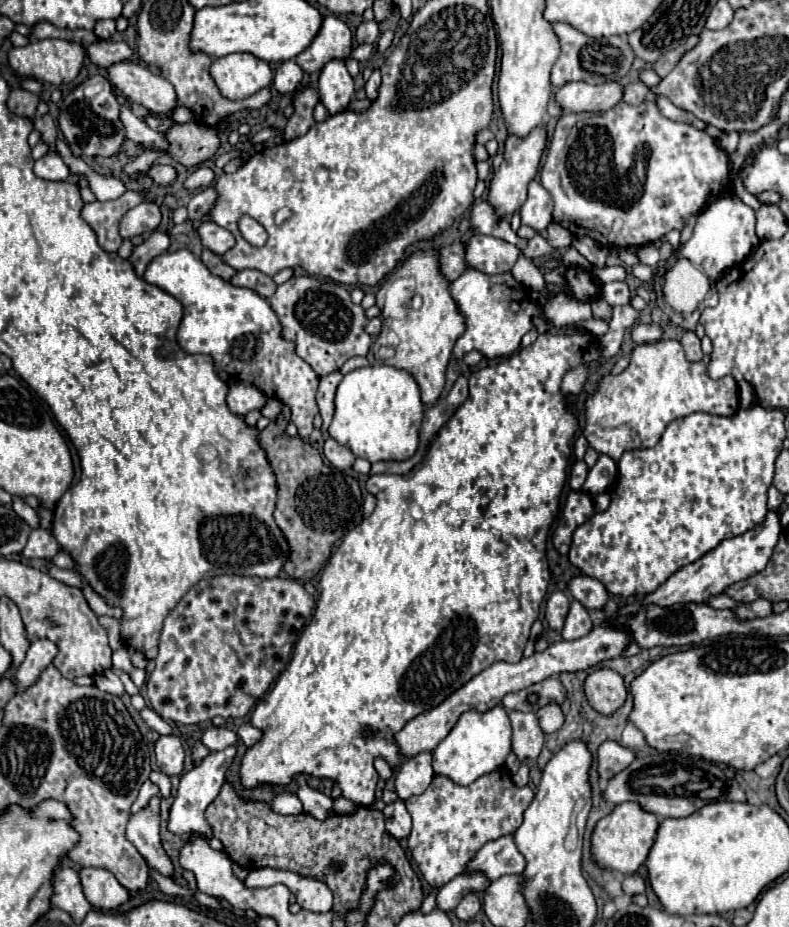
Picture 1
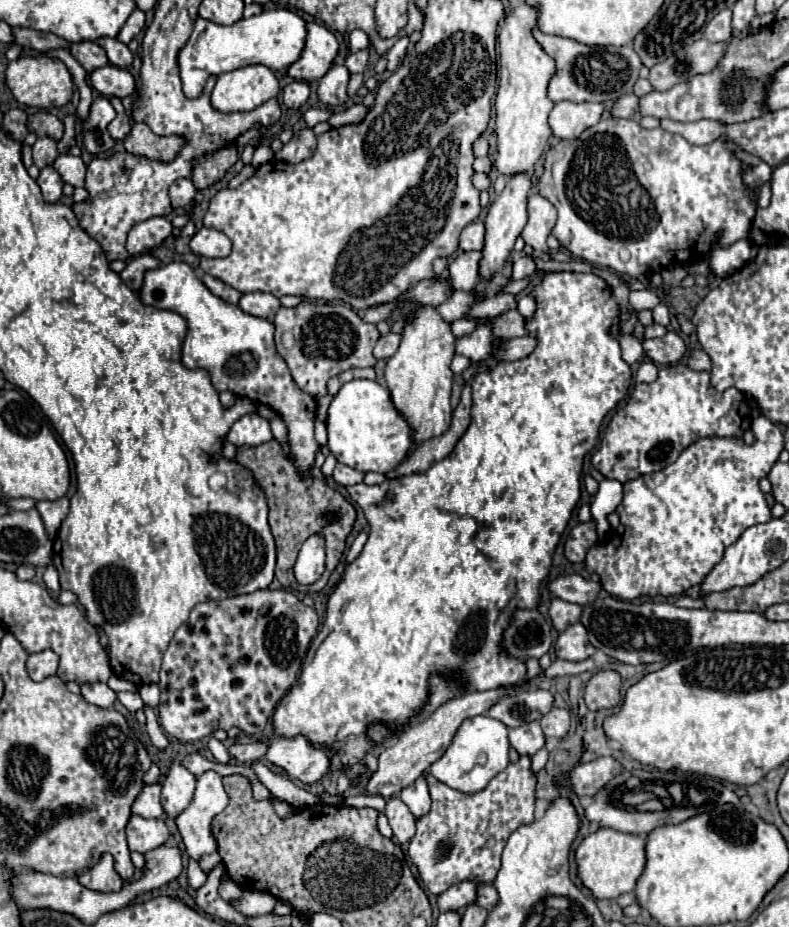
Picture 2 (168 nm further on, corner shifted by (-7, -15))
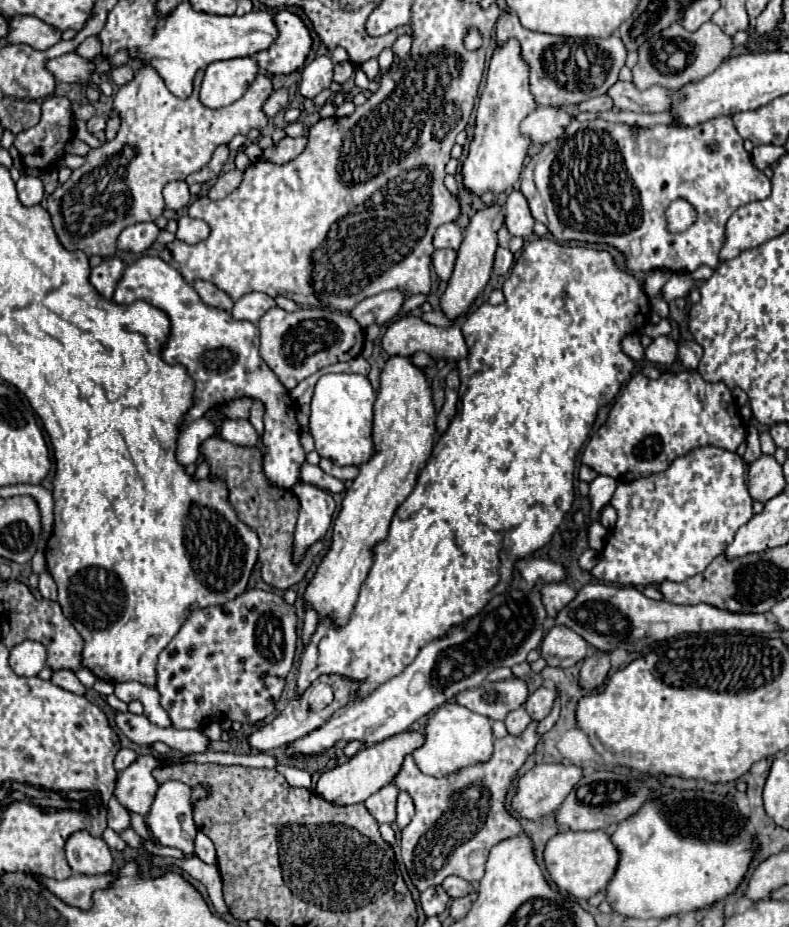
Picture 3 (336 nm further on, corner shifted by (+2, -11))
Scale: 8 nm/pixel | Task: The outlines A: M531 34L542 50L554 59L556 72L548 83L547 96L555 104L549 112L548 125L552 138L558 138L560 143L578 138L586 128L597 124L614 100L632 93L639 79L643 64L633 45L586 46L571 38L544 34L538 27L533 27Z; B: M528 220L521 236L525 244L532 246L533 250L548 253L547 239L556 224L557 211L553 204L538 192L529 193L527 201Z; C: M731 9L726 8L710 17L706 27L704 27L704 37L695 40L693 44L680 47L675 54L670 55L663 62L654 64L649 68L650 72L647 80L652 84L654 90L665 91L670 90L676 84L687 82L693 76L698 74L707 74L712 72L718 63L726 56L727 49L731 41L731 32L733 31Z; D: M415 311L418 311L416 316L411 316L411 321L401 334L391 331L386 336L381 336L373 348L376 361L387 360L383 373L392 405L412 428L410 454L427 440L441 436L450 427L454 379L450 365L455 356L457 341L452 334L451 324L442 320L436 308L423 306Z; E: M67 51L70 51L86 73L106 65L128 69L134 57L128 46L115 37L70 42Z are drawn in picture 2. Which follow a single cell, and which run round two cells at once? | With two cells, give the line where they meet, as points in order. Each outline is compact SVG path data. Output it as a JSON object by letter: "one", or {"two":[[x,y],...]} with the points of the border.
{"A":{"two":[[555,103],[563,100],[576,102],[594,101],[603,104],[607,108]]},"B":"one","C":{"two":[[704,37],[710,41],[730,39]]},"D":{"two":[[401,333],[401,339],[397,348],[386,359]]},"E":{"two":[[94,42],[105,52],[109,64]]}}

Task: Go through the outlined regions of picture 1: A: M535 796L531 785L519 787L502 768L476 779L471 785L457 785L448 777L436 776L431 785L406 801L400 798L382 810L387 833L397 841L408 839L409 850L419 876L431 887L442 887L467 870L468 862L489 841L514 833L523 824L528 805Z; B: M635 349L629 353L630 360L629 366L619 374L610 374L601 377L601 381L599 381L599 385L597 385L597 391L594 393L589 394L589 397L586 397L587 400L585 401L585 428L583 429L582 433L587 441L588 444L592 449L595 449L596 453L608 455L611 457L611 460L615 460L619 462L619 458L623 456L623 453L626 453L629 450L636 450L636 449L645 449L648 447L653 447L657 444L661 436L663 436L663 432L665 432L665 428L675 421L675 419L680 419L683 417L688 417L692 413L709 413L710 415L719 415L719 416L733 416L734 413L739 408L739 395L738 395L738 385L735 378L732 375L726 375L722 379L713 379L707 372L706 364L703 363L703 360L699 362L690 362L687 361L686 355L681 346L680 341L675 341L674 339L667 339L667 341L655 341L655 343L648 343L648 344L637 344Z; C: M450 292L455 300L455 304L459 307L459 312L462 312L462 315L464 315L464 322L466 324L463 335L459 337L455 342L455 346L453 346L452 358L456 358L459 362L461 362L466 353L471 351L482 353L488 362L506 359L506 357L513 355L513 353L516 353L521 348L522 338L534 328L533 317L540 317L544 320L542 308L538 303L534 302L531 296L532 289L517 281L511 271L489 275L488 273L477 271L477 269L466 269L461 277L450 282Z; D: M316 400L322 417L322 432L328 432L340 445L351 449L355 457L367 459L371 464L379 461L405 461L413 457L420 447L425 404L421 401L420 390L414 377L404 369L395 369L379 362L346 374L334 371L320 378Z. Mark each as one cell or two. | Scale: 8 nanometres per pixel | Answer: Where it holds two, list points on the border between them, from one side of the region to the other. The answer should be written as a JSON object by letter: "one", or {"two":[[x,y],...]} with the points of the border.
{"A":{"two":[[404,802],[406,810],[411,817],[411,830],[408,838]]},"B":"one","C":"one","D":{"two":[[344,374],[335,389],[334,413],[328,425],[328,431]]}}

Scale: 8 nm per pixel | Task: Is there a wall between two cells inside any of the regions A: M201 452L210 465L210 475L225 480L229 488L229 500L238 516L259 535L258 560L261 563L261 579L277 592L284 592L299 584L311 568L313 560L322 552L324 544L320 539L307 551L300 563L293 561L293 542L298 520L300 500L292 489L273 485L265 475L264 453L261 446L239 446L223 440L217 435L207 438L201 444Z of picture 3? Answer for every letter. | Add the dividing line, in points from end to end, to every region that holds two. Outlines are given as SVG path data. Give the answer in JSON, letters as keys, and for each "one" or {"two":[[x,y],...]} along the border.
{"A":"one"}

